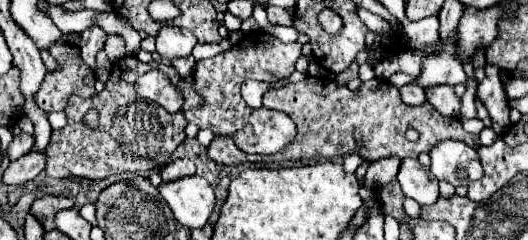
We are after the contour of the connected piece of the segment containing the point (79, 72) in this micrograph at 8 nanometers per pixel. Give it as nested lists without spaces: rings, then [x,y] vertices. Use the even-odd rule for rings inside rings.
[[[56,46],[50,50],[58,62],[58,68],[48,72],[40,90],[34,94],[34,102],[44,110],[64,110],[68,96],[78,94],[82,98],[92,98],[94,90],[94,70],[86,68],[80,58],[80,48],[74,46]]]

